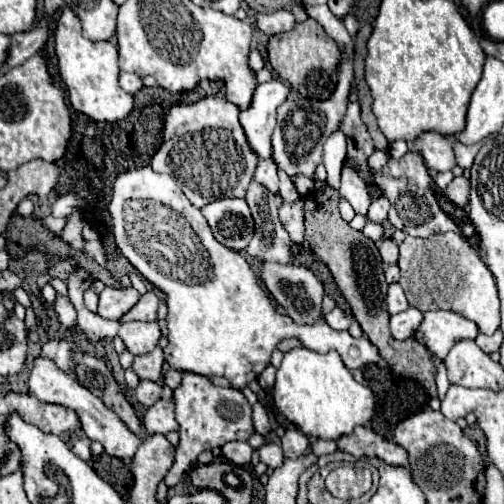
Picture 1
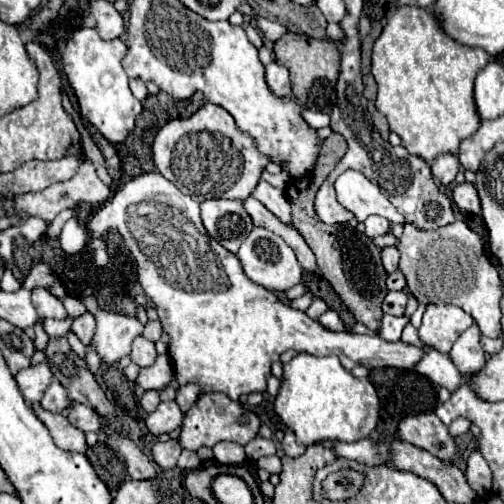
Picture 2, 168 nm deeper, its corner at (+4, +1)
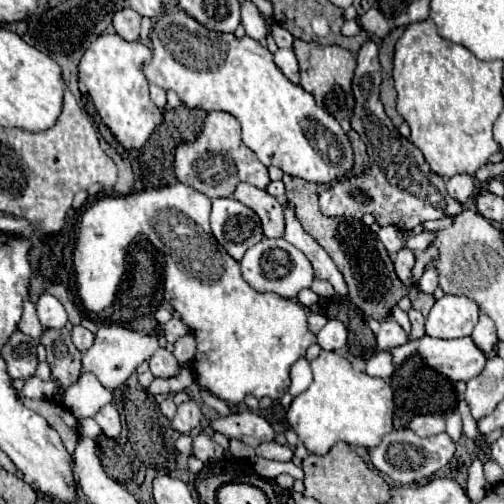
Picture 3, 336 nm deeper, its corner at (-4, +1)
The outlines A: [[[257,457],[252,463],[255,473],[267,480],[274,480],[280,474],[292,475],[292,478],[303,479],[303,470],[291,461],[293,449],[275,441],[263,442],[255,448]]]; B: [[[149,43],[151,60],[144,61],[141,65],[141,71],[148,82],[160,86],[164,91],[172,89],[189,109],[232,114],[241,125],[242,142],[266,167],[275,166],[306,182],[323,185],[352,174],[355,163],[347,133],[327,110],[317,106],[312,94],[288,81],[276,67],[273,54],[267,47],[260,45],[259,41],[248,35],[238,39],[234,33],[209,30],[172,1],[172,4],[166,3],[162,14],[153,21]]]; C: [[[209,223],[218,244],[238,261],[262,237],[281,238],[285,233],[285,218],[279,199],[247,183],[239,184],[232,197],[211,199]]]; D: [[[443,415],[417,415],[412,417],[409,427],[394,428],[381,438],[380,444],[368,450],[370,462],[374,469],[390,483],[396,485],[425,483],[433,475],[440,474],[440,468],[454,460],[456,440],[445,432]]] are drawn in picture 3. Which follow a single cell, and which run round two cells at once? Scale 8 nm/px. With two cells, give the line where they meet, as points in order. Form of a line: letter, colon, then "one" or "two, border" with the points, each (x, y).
A: two, border (257, 457), (274, 460), (290, 461)
B: one
C: two, border (232, 197), (243, 202), (257, 215), (264, 236)
D: two, border (408, 428), (422, 437), (444, 432)

